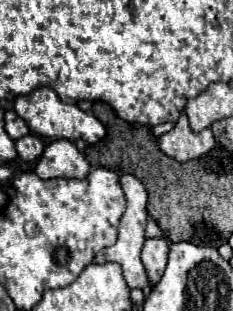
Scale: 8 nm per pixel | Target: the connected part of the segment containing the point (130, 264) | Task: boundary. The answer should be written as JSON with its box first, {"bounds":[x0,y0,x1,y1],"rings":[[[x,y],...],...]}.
{"bounds":[94,174,148,288],"rings":[[[124,174],[120,176],[120,186],[126,194],[126,210],[120,218],[120,226],[118,226],[118,240],[114,246],[110,248],[104,248],[100,250],[100,254],[96,254],[94,262],[96,264],[104,264],[104,262],[116,262],[122,266],[122,272],[124,272],[124,280],[130,288],[144,288],[148,286],[148,276],[146,276],[146,270],[144,270],[144,264],[140,260],[140,250],[142,250],[142,244],[146,240],[144,236],[144,228],[146,228],[146,220],[148,220],[148,212],[146,212],[146,190],[142,186],[142,182],[132,176],[132,174]]]}

